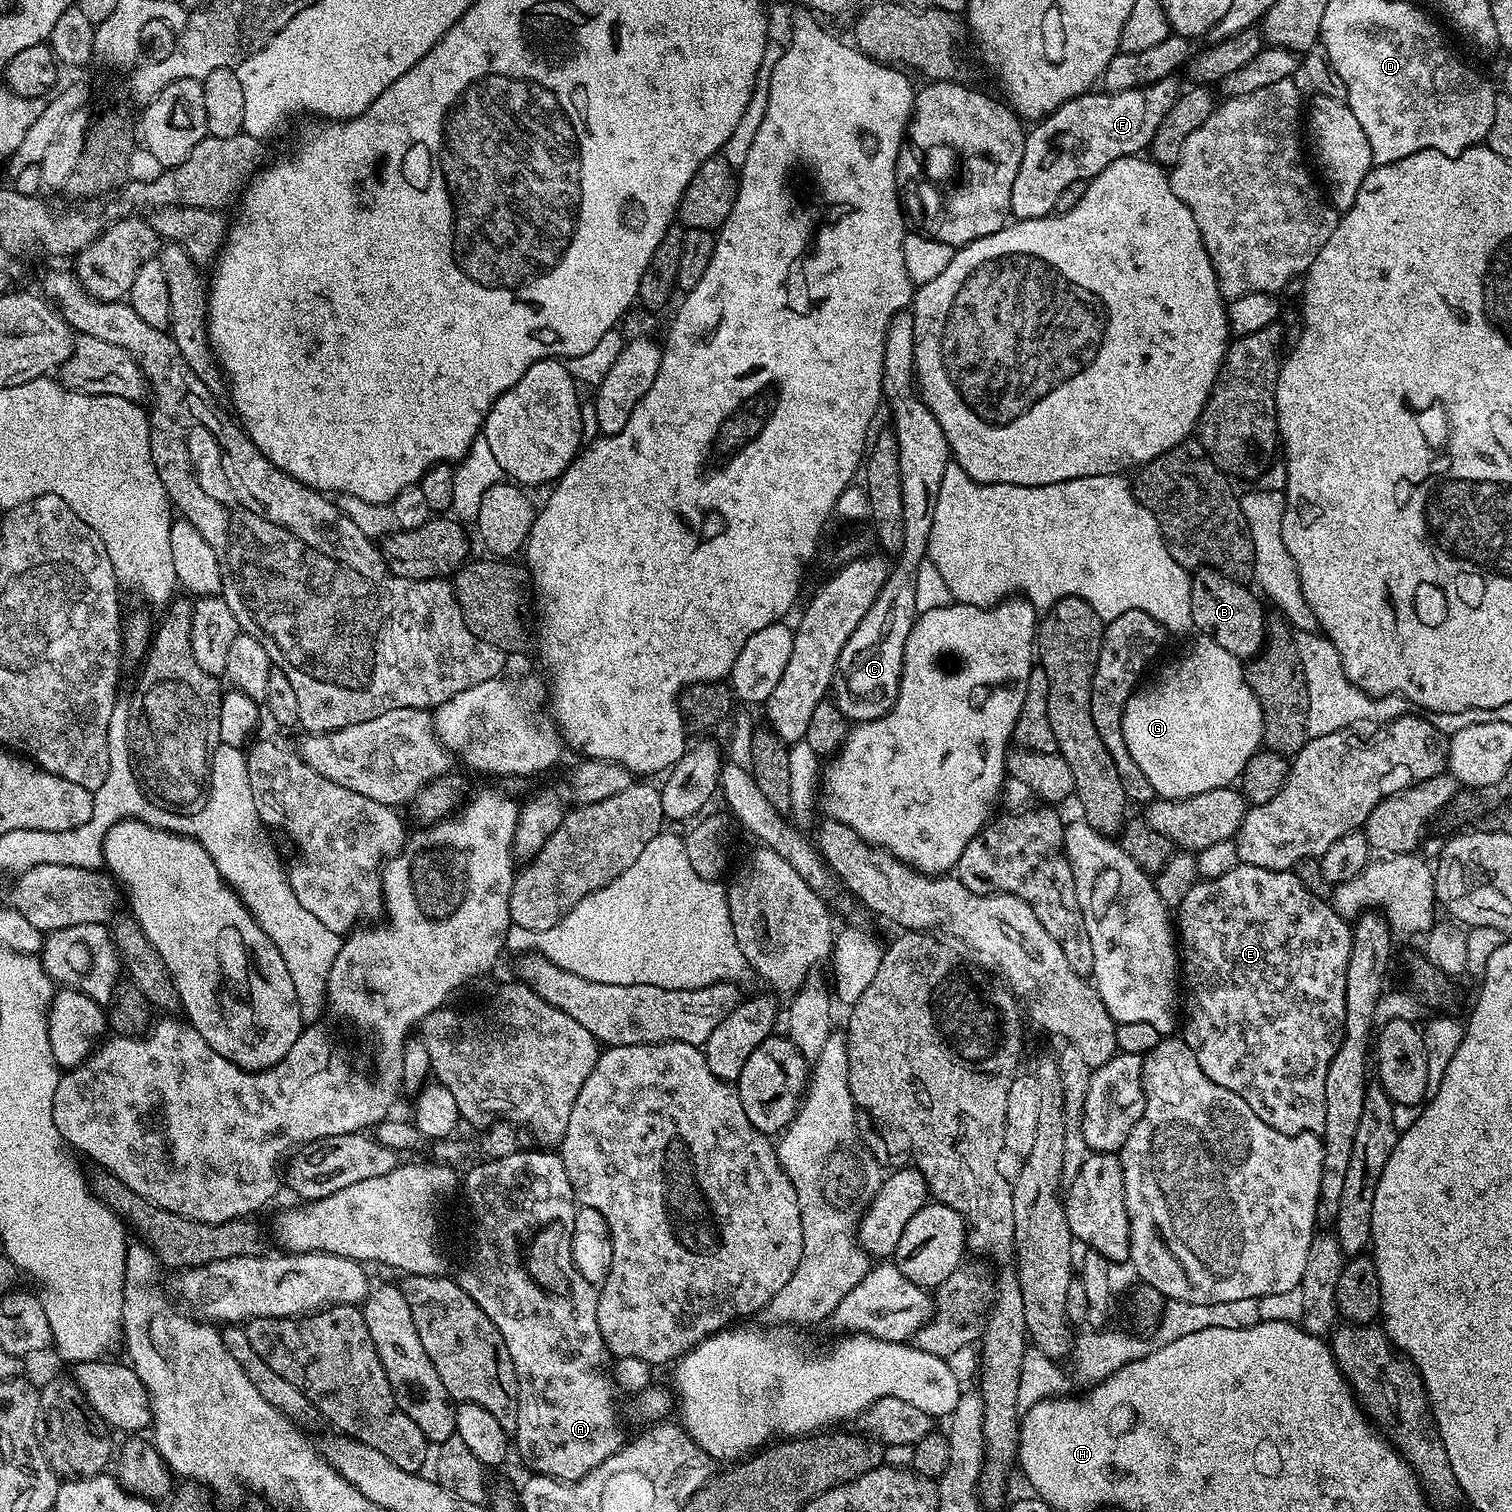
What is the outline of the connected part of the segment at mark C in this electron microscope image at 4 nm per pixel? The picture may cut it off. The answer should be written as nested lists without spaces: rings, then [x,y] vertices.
[[[898,554],[895,563],[874,603],[842,648],[837,664],[837,673],[833,677],[832,698],[836,707],[841,710],[847,721],[856,724],[877,720],[877,718],[886,715],[897,700],[902,666],[904,665],[906,638],[909,637],[910,630],[913,629],[913,622],[916,621],[918,615],[917,580],[918,566],[921,565],[921,562],[912,560],[912,556]]]

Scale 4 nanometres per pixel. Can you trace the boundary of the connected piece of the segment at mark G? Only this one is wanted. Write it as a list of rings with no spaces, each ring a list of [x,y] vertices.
[[[1200,638],[1197,641],[1197,644],[1181,658],[1180,665],[1173,672],[1166,673],[1157,684],[1152,684],[1149,688],[1141,687],[1133,692],[1126,702],[1122,714],[1122,734],[1126,738],[1126,746],[1130,746],[1130,754],[1134,757],[1134,762],[1138,762],[1138,766],[1142,766],[1142,774],[1146,774],[1146,778],[1150,778],[1150,786],[1154,786],[1156,796],[1165,800],[1181,800],[1184,796],[1202,794],[1206,790],[1229,787],[1243,772],[1246,762],[1261,747],[1264,738],[1264,712],[1260,708],[1258,698],[1252,693],[1248,683],[1244,681],[1244,664],[1237,657],[1228,653],[1225,648],[1218,646],[1214,640]]]

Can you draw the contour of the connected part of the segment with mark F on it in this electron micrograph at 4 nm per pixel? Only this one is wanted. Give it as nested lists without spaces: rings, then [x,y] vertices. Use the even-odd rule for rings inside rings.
[[[1175,79],[1159,80],[1146,88],[1131,88],[1121,92],[1093,90],[1083,96],[1068,100],[1058,111],[1050,113],[1035,125],[1036,128],[1024,137],[1024,153],[1018,166],[1018,174],[1014,178],[1014,190],[1010,194],[1011,215],[1016,220],[1042,218],[1055,209],[1058,194],[1070,186],[1070,182],[1092,180],[1110,162],[1118,162],[1118,158],[1141,155],[1151,145],[1154,130],[1162,126],[1162,118],[1174,106],[1180,96],[1181,85],[1175,84]]]

